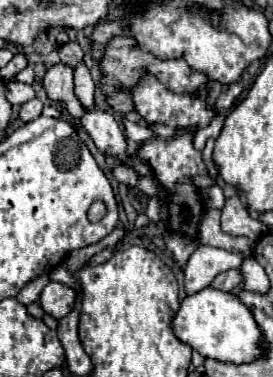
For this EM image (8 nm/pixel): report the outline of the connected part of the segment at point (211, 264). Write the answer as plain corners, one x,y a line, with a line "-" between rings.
200,245
192,253
188,265
184,267
184,289
186,289
186,293
194,295
194,293
202,291
204,287
208,287
212,283
212,279
220,271
240,267
242,259
244,257
240,253
228,253
228,251
218,249
218,247

